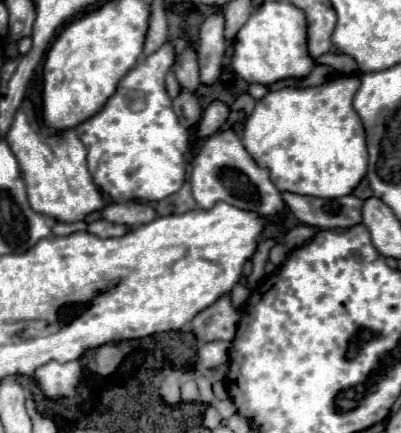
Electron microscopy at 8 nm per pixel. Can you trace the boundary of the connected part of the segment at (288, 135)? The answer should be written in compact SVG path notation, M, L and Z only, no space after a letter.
M337 76L315 88L283 88L257 100L243 128L243 146L255 162L269 170L271 182L281 192L315 198L339 198L355 190L367 172L367 146L361 118L353 110L353 96L359 90L359 76Z

